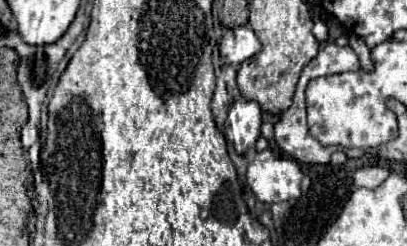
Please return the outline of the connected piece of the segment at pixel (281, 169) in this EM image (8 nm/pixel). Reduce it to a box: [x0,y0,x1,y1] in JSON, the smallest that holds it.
[247,150,301,204]

